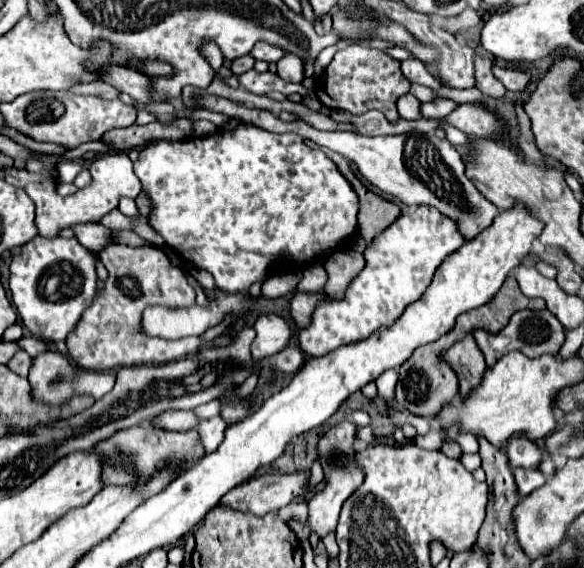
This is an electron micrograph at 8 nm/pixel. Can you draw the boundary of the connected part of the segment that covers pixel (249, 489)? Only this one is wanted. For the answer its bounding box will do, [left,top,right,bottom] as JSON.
[218,473,306,517]

